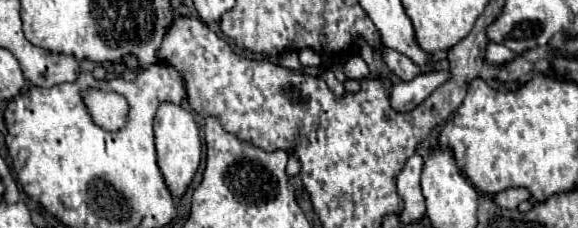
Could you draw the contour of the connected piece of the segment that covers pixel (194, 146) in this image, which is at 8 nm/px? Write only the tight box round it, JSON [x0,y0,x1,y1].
[155,102,201,198]

